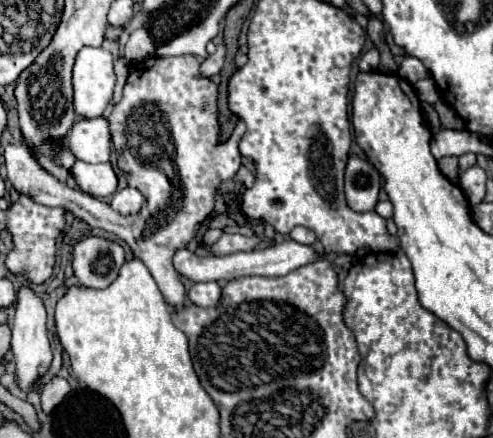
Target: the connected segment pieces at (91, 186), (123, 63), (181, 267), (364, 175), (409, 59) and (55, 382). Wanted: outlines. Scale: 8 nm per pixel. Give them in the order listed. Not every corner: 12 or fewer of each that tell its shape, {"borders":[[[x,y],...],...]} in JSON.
{"borders":[[[77,160],[71,176],[79,190],[105,198],[117,190],[109,162]],[[124,57],[114,64],[117,76],[113,102],[122,98],[130,64]],[[295,240],[216,257],[181,248],[179,276],[221,282],[277,278],[321,258]],[[355,154],[345,168],[345,198],[355,212],[373,210],[383,178]],[[405,56],[401,78],[429,78],[421,60]],[[53,376],[41,394],[41,406],[51,412],[71,386],[63,376]]]}

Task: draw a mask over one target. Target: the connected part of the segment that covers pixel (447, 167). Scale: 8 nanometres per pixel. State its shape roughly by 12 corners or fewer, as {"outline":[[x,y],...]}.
{"outline":[[457,156],[437,160],[439,170],[457,182]]}

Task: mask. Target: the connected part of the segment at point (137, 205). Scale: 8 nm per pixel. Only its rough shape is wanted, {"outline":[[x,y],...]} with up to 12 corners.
{"outline":[[135,188],[117,190],[111,208],[119,214],[137,214],[143,196]]}

